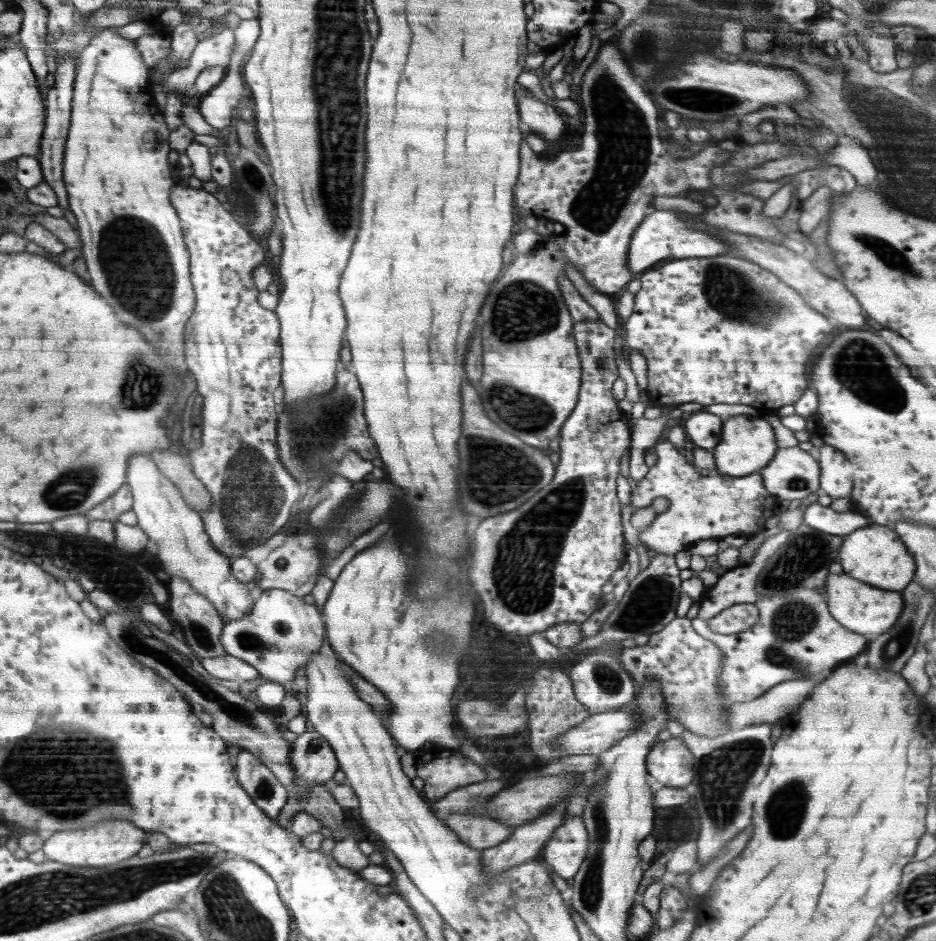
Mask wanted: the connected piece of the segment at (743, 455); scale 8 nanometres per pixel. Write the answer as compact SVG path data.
M732 416L726 422L728 426L724 426L724 442L720 442L718 450L712 450L720 474L743 477L766 468L775 458L776 450L779 448L776 446L778 439L774 438L774 427L764 418L748 416Z

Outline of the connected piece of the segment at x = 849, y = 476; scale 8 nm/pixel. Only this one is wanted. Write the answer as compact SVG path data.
M830 445L822 446L817 453L822 467L821 492L833 499L850 497L854 489L854 464Z

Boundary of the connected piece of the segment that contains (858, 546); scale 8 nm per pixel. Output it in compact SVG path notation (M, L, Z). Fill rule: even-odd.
M880 525L865 526L847 534L839 550L838 561L843 572L858 578L870 586L884 590L902 591L915 579L915 559L907 550L907 545L897 532Z

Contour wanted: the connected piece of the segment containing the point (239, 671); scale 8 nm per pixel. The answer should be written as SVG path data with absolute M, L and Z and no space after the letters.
M228 654L218 658L201 657L201 664L208 674L222 680L235 680L242 683L259 677L259 672L254 665Z

